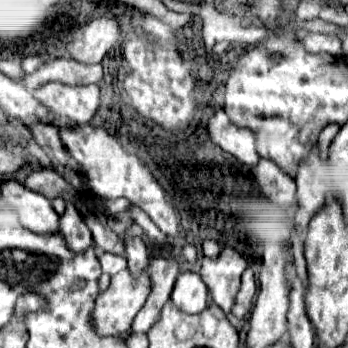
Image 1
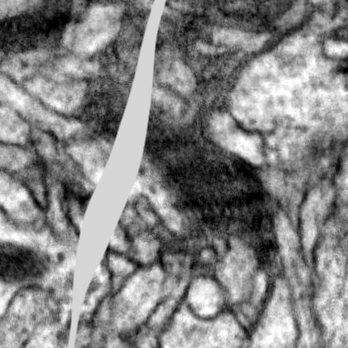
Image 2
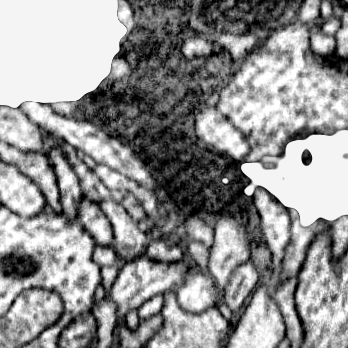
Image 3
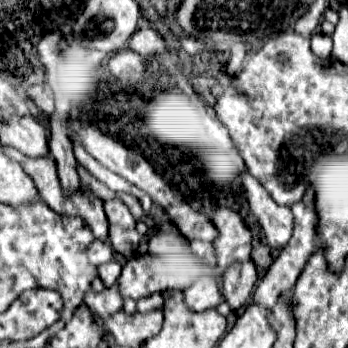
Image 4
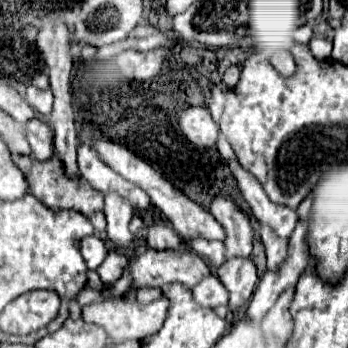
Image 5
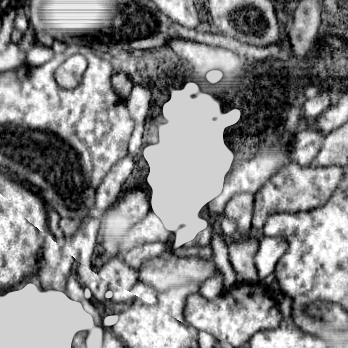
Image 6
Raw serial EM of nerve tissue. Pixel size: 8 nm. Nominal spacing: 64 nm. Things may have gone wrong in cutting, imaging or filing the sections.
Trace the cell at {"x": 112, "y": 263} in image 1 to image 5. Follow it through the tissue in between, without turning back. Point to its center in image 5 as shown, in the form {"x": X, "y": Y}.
{"x": 95, "y": 251}

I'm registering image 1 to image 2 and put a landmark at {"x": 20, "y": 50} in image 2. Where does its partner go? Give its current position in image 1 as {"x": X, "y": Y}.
{"x": 31, "y": 54}

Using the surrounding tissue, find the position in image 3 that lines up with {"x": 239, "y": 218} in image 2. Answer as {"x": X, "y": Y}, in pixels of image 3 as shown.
{"x": 228, "y": 214}

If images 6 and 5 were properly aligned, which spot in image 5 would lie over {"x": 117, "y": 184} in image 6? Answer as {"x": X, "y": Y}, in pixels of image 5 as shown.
{"x": 239, "y": 179}

